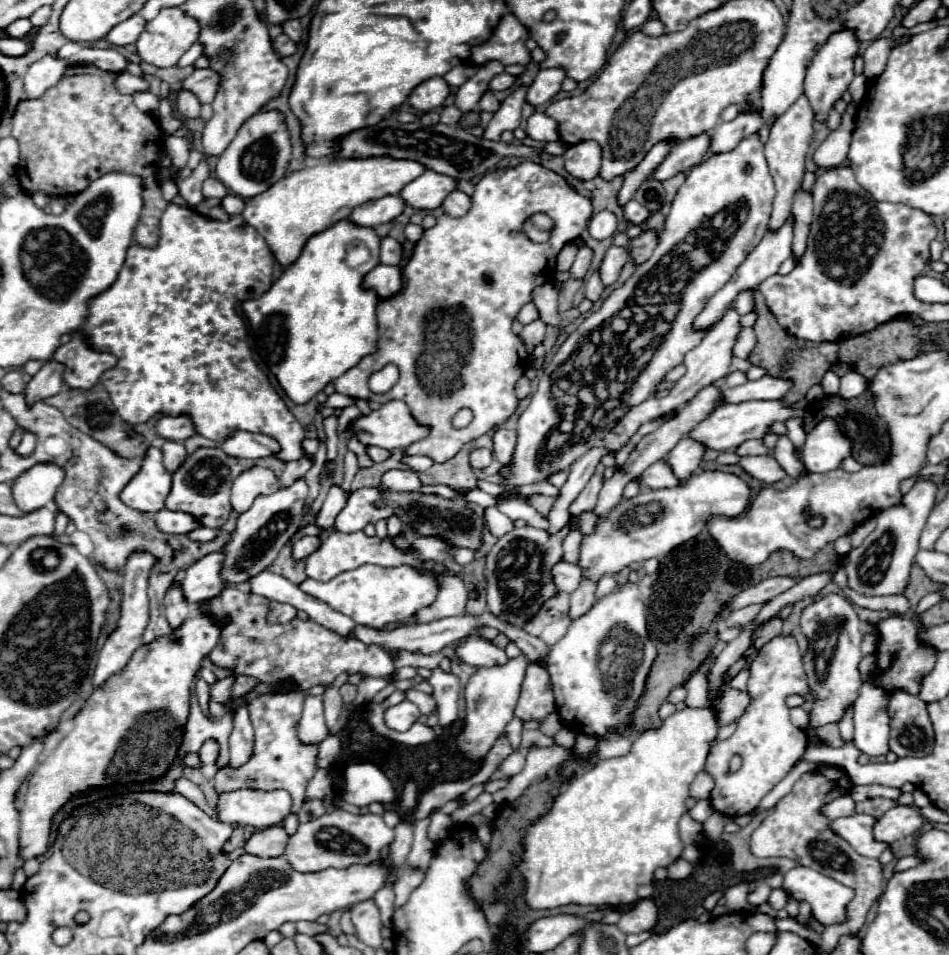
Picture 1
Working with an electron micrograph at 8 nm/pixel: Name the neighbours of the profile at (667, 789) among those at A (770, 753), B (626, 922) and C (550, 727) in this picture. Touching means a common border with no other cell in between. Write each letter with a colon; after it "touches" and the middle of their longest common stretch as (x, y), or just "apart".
A: touches (707, 755)
B: touches (632, 904)
C: apart

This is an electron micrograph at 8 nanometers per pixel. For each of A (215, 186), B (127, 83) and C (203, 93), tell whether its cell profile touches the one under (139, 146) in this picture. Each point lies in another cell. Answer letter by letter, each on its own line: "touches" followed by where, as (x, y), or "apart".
A: apart
B: touches (117, 88)
C: apart

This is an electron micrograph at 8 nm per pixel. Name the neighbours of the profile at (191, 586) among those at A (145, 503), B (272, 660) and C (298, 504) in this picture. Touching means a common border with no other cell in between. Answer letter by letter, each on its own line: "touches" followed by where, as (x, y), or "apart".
A: apart
B: touches (214, 596)
C: touches (222, 567)

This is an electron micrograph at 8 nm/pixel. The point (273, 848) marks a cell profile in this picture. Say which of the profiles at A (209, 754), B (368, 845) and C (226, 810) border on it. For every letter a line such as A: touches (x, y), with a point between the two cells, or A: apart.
A: apart
B: touches (285, 846)
C: touches (267, 826)

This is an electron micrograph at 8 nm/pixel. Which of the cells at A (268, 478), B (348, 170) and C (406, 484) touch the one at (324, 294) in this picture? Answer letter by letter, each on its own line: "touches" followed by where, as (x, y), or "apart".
A: apart
B: touches (311, 236)
C: apart

